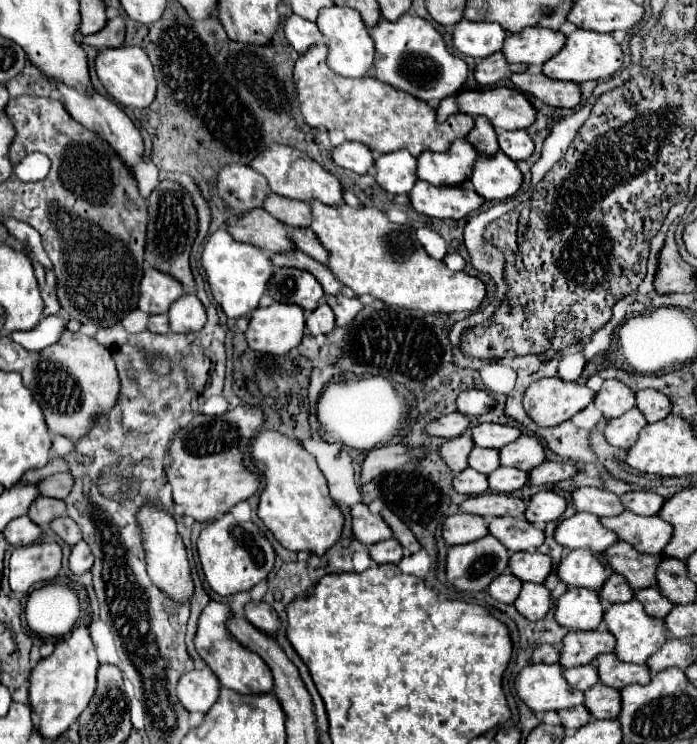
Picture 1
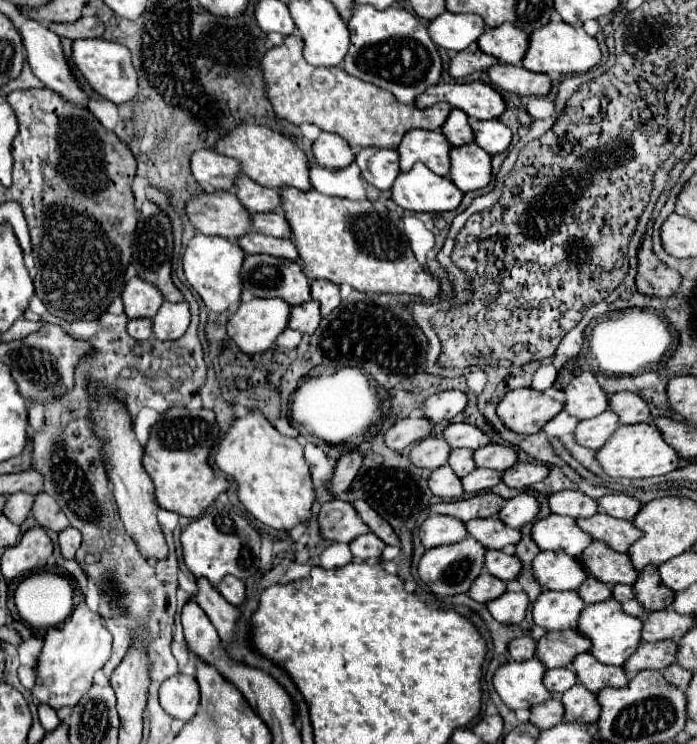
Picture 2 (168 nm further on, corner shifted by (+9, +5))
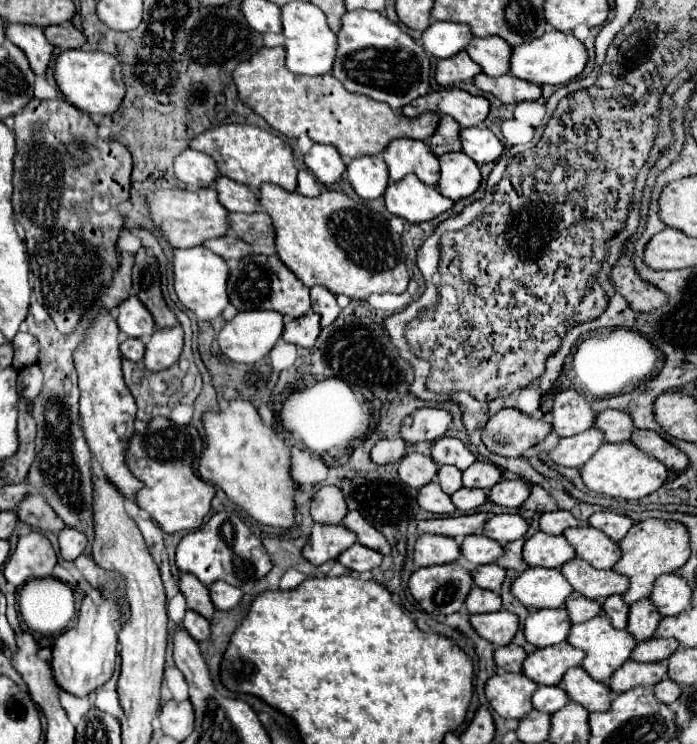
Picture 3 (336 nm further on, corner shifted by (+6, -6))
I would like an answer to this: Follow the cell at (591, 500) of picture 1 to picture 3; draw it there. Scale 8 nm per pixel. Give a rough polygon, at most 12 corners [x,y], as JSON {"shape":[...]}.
{"shape":[[569,510],[545,512],[539,528],[547,534],[563,534],[581,526]]}

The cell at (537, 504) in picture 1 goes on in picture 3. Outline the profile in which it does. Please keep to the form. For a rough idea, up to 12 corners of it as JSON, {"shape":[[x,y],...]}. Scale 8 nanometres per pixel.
{"shape":[[519,512],[491,516],[483,534],[507,542],[523,538],[529,522]]}

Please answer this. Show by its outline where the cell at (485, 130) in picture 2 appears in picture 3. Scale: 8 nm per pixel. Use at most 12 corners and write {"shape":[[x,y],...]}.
{"shape":[[483,124],[461,128],[463,152],[477,164],[497,162],[503,142]]}

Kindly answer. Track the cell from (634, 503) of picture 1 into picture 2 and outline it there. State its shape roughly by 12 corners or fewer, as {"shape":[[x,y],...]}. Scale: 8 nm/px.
{"shape":[[604,495],[598,501],[600,513],[632,521],[640,501],[628,495]]}

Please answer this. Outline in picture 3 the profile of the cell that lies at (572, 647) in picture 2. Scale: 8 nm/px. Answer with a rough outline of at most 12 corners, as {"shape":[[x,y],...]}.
{"shape":[[569,642],[527,656],[523,674],[557,686],[585,652]]}

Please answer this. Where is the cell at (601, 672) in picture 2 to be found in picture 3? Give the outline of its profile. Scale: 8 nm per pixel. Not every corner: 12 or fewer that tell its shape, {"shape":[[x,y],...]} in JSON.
{"shape":[[581,666],[565,672],[569,700],[589,712],[611,708],[613,690]]}

